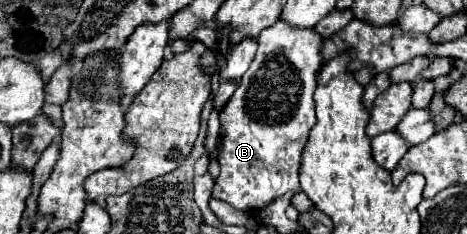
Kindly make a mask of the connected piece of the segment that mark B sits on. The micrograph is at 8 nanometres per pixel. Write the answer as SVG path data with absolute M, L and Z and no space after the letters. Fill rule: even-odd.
M280 21L258 35L258 51L238 89L220 111L220 175L212 197L250 213L268 207L284 193L300 191L298 171L310 129L316 125L314 91L322 37L314 29L290 29Z

